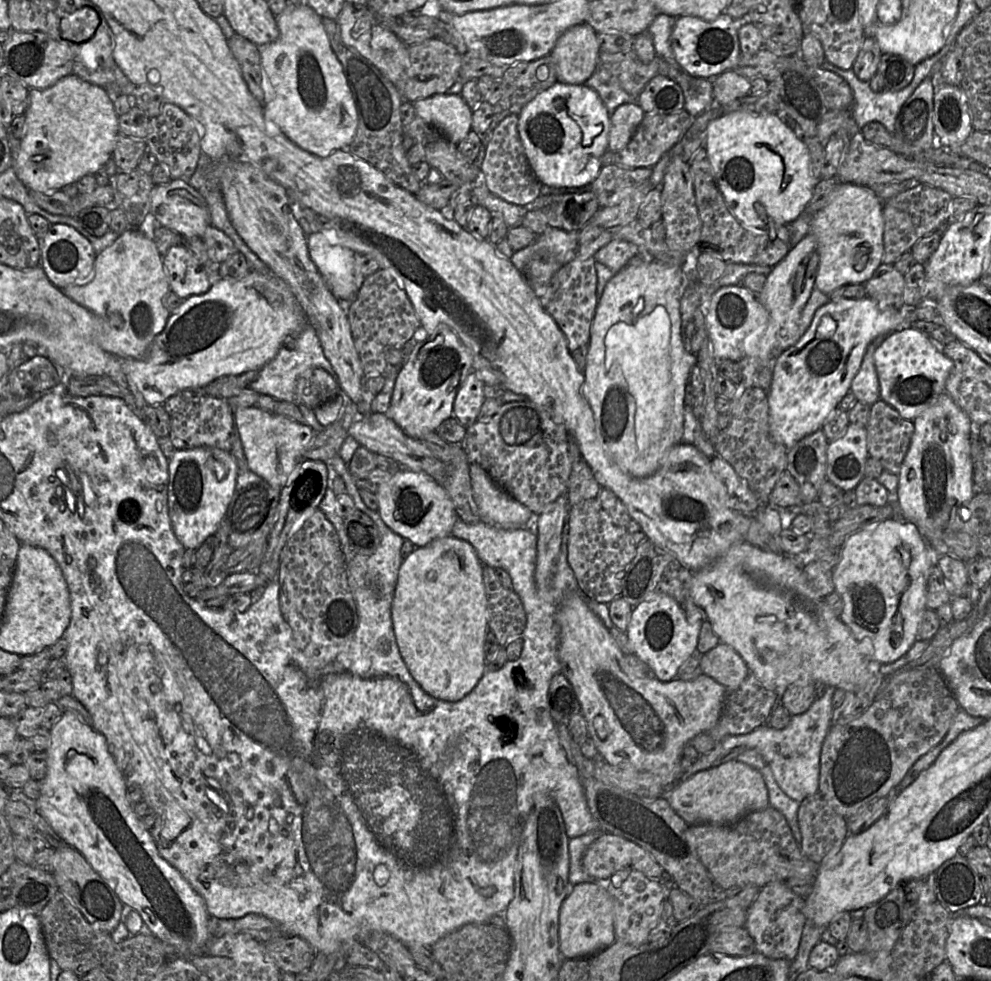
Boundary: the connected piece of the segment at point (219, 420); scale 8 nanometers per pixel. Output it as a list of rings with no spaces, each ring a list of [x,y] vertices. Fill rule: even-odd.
[[[196,393],[196,396],[187,406],[171,418],[168,436],[177,450],[212,447],[230,451],[232,435],[235,432],[235,420],[233,409],[228,401],[218,397],[204,396],[203,393]]]

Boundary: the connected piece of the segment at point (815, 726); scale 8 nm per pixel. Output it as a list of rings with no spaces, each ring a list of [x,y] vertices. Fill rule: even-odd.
[[[833,686],[823,687],[811,706],[804,713],[791,716],[788,725],[783,729],[776,730],[765,723],[747,734],[722,737],[712,750],[698,756],[691,767],[663,787],[665,795],[698,771],[718,766],[733,759],[736,760],[739,754],[748,749],[754,749],[762,756],[770,767],[777,785],[789,798],[800,803],[805,798],[818,793],[820,752],[830,727],[832,695],[835,689]]]

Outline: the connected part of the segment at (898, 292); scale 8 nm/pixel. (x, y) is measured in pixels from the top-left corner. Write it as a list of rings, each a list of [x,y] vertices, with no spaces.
[[[882,262],[864,286],[867,297],[880,309],[900,309],[904,305],[904,276],[893,264]]]

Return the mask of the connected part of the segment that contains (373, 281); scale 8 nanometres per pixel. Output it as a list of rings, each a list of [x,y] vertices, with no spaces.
[[[379,269],[363,280],[355,297],[345,303],[345,306],[365,380],[384,375],[388,368],[385,357],[386,348],[404,347],[421,327],[404,288],[391,272]]]

